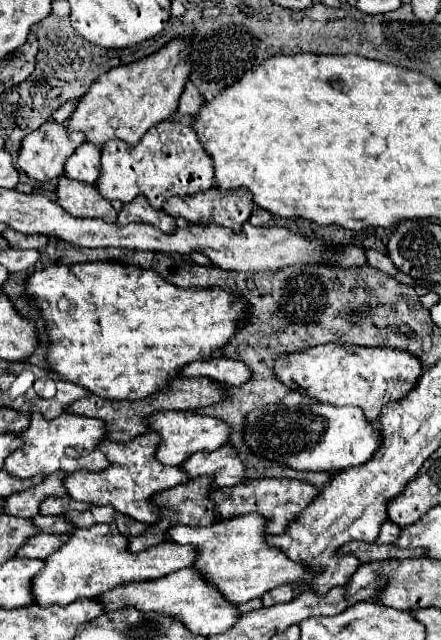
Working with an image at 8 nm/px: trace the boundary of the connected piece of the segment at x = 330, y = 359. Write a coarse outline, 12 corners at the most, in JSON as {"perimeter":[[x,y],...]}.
{"perimeter":[[323,344],[279,356],[289,388],[377,422],[413,390],[419,356]]}

